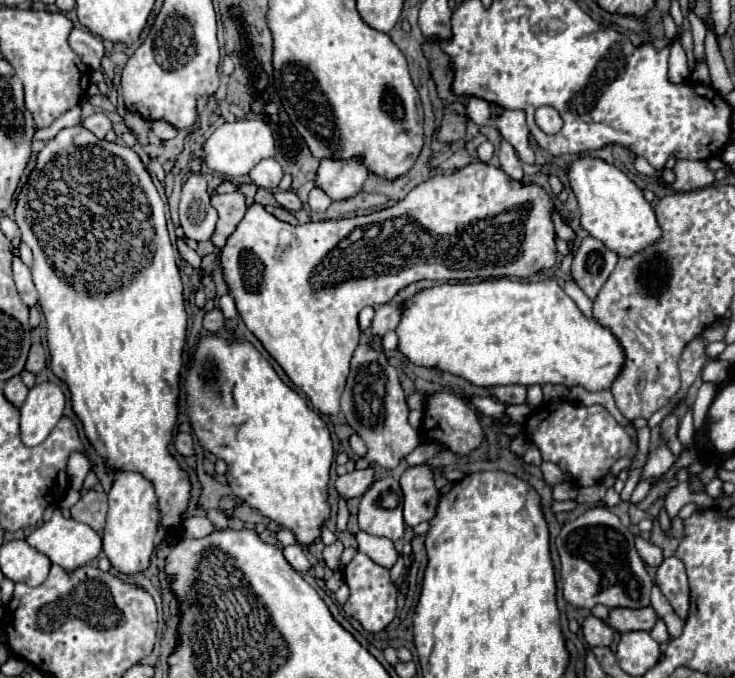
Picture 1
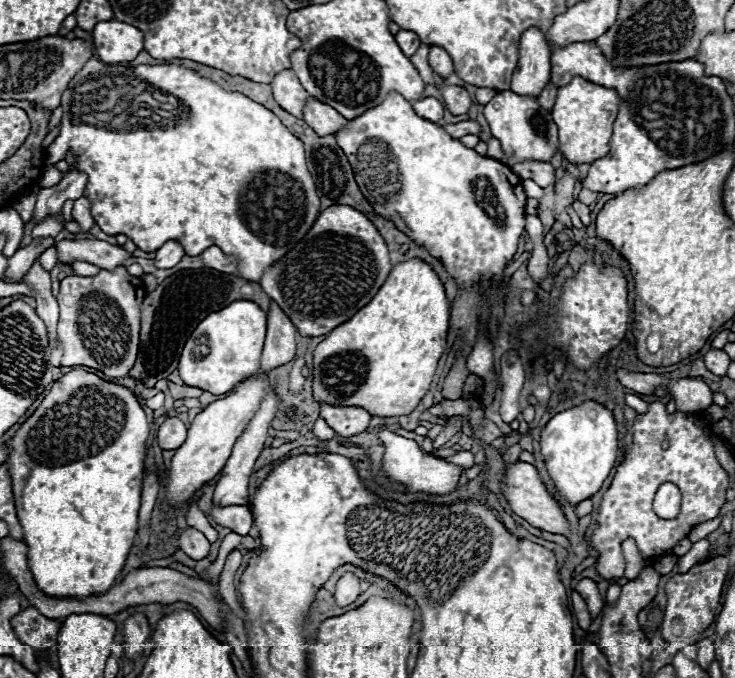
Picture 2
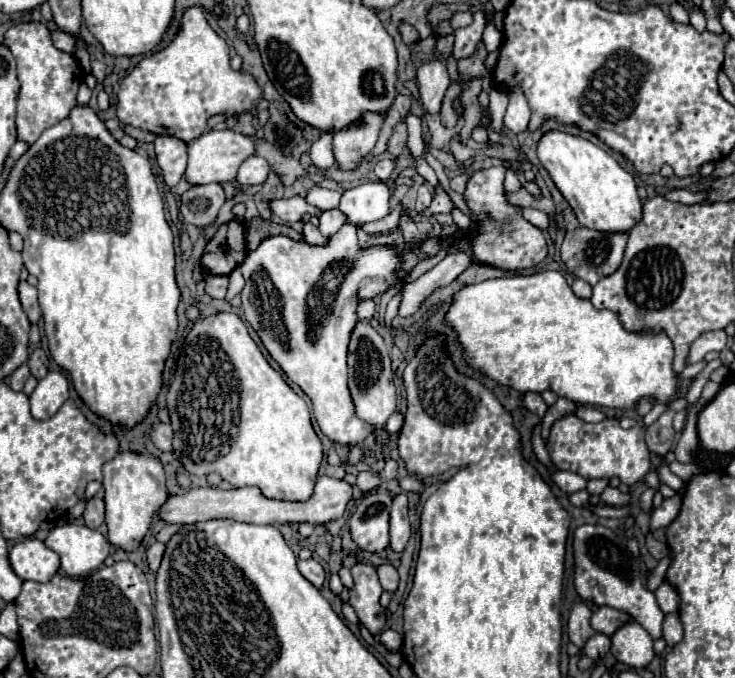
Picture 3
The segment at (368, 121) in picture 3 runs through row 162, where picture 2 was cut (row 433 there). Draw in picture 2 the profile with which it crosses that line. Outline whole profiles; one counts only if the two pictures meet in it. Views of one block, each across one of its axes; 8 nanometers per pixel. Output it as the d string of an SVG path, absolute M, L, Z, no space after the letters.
M320 404L320 416L328 422L328 426L344 436L344 438L350 438L350 436L356 436L360 432L364 432L368 428L368 422L372 418L370 412L366 412L364 408L348 408L348 406L332 406L332 404Z

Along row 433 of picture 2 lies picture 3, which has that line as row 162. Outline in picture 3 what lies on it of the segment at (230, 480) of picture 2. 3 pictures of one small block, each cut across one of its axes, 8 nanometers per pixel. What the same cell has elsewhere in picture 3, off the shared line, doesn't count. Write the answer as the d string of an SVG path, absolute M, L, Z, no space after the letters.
M250 156L248 160L242 162L236 180L240 184L254 186L254 184L264 184L266 178L268 178L268 174L270 174L268 162L264 158L260 158L260 156Z

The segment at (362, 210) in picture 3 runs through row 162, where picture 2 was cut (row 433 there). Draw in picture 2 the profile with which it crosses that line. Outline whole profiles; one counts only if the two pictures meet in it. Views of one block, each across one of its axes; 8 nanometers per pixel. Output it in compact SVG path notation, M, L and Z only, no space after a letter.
M381 428L378 432L378 438L380 442L386 446L386 458L384 458L384 472L390 480L394 482L402 482L408 492L428 492L428 494L450 494L456 486L458 486L458 480L464 472L462 466L458 464L452 464L444 458L434 458L426 452L420 450L420 446L414 442L414 440L408 440L408 438L402 438L386 428Z

